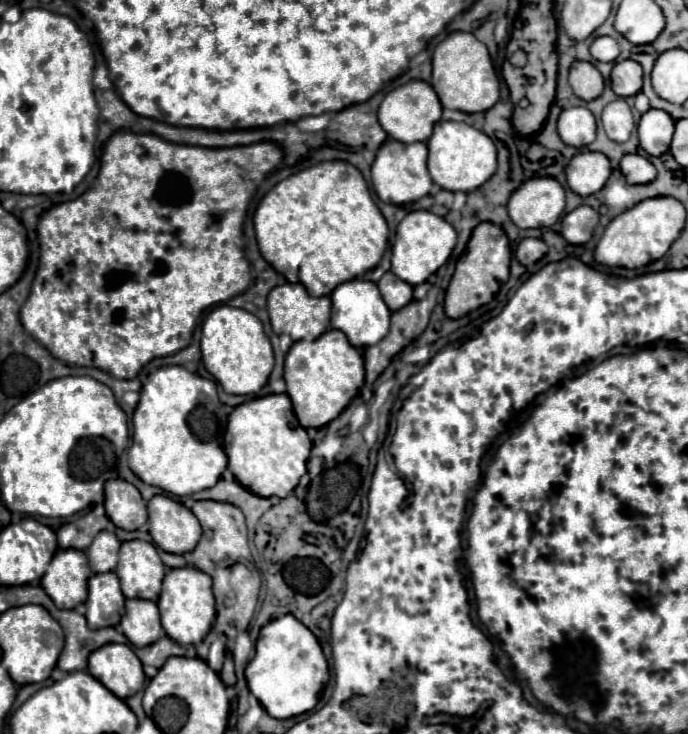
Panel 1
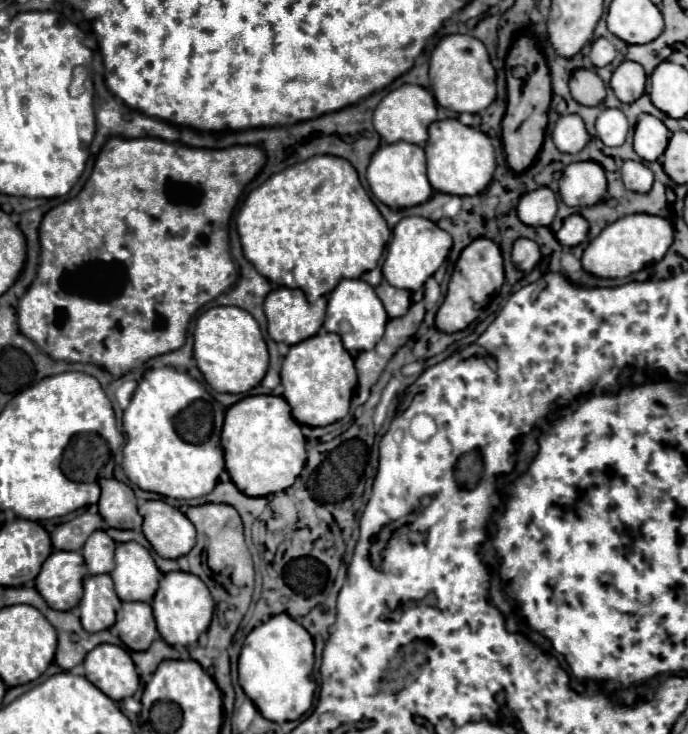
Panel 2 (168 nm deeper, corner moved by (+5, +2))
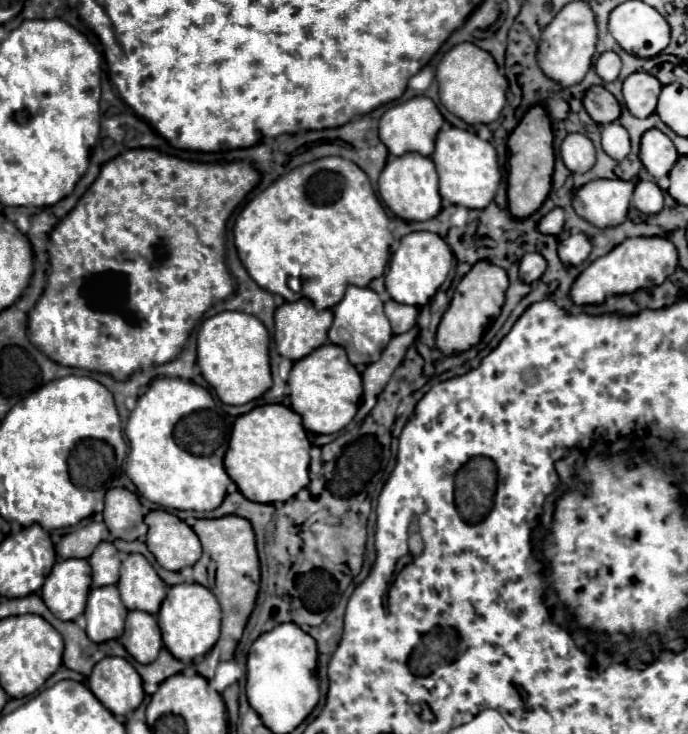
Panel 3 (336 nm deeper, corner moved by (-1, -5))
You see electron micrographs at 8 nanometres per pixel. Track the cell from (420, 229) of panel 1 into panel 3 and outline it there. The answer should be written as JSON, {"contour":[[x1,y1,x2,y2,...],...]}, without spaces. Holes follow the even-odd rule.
{"contour":[[427,231,409,233,401,239,399,249,391,257,389,271,385,275,385,289,391,295,391,299,395,299,397,303,423,307,431,301,435,291,447,279,451,261,453,261,453,253,449,251,445,239,441,239,435,233,427,233]]}

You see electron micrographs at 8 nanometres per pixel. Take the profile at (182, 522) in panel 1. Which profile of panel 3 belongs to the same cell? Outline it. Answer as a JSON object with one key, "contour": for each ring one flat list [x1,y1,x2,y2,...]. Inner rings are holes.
{"contour":[[159,509,147,513,145,523,149,527,147,547,163,569,181,571,199,561,199,537,177,515]]}

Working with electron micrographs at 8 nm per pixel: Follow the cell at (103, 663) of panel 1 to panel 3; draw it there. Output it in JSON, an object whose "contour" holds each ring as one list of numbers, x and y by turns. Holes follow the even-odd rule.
{"contour":[[105,657,99,661,87,685,115,717,133,713,145,697,139,673,121,657]]}

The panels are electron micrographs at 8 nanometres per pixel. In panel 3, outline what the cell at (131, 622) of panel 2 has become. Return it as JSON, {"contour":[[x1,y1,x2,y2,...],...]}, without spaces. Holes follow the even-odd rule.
{"contour":[[131,611,127,615,125,633,121,635,119,643,139,663,153,663,163,647,157,619,145,611]]}

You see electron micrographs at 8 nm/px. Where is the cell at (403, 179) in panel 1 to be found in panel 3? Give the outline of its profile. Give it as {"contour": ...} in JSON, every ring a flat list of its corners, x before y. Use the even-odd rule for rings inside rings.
{"contour":[[407,153,403,157,389,157,379,177,379,195,385,205,405,221,427,221,441,211,441,195,437,187,437,171,429,157]]}

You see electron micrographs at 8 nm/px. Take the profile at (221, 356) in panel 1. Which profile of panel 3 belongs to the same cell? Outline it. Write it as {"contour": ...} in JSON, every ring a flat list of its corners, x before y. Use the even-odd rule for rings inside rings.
{"contour":[[221,311,203,321,197,335,197,365,203,377,227,405,245,405,271,387,269,333,265,325,241,311]]}

